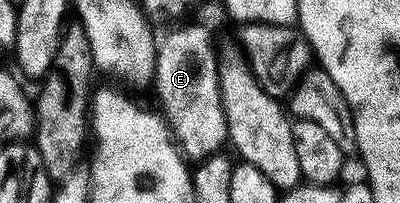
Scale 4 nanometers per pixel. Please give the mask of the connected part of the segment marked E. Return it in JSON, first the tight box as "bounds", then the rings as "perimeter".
{"bounds":[152,25,228,162],"perimeter":[[[202,25],[184,26],[161,39],[155,53],[152,82],[162,106],[163,119],[179,151],[192,162],[215,155],[228,138],[219,96],[217,53],[211,36],[211,31]]]}

